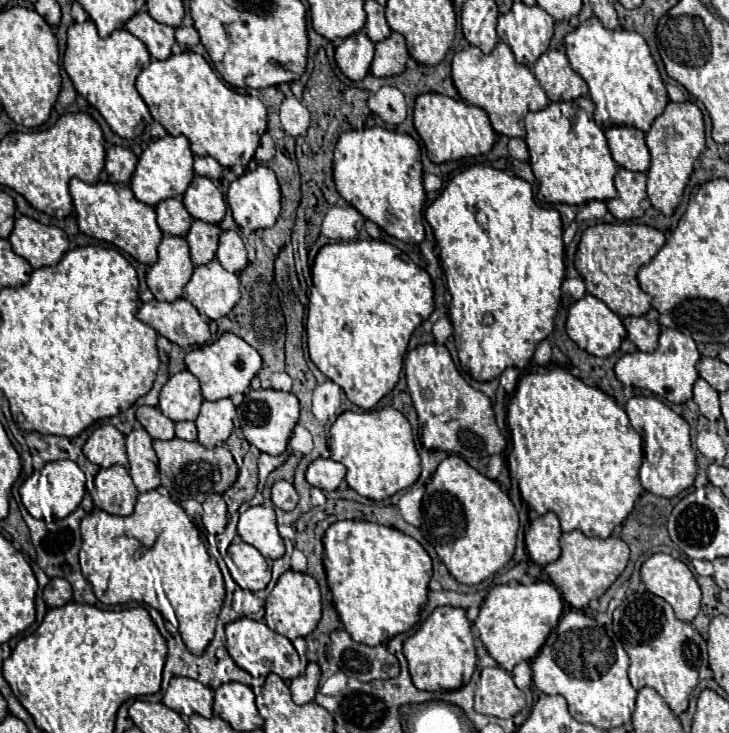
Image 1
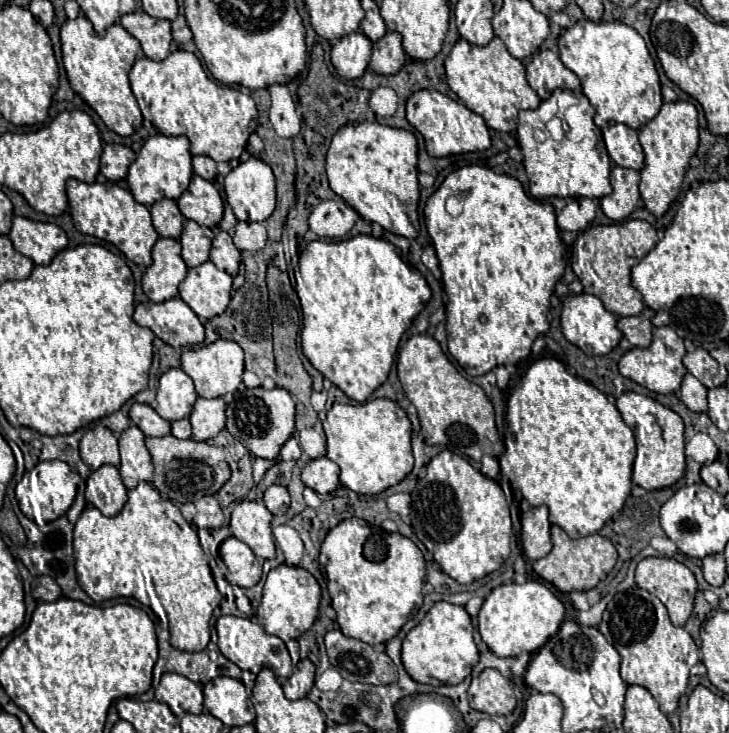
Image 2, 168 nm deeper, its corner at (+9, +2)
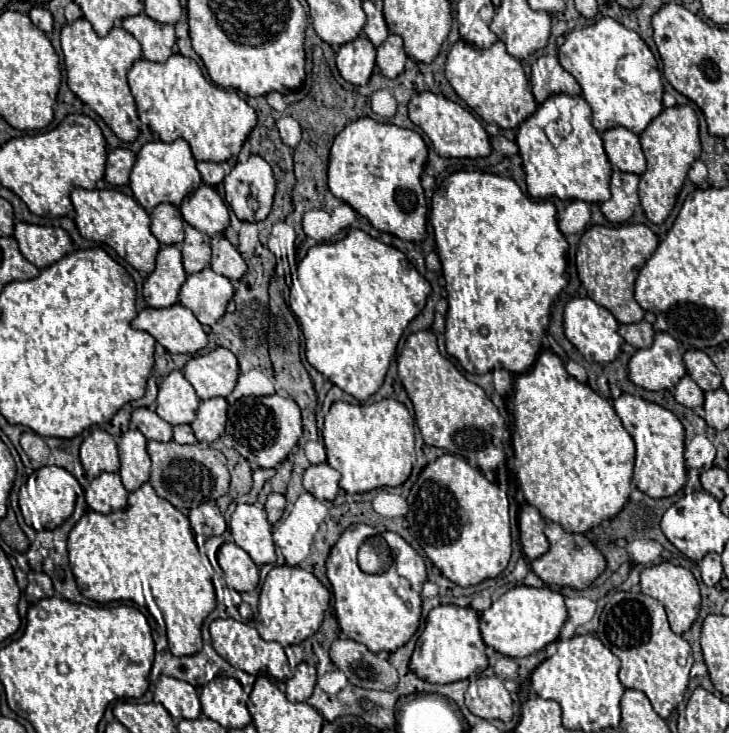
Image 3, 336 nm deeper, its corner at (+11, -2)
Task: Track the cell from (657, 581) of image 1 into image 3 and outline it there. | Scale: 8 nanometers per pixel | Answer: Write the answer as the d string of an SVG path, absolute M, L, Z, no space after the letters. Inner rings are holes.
M661 562L657 566L645 568L641 572L641 592L645 596L657 598L665 606L667 616L669 616L669 624L671 624L671 630L675 634L687 632L693 626L693 622L697 620L697 614L699 614L699 608L701 608L699 584L697 584L695 576L687 568L675 566L671 562Z

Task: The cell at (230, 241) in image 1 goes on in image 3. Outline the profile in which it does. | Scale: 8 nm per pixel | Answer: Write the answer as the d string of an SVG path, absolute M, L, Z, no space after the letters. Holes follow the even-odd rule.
M219 236L213 240L213 256L211 256L211 268L213 272L229 278L229 280L241 280L247 274L247 264L237 252L237 248L225 238Z

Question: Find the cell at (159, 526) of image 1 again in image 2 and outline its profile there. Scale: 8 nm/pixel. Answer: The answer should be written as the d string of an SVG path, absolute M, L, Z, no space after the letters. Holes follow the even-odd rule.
M141 482L135 490L129 490L127 504L113 518L103 516L95 506L87 506L75 524L73 548L75 548L77 580L89 598L93 598L95 602L111 600L119 596L135 598L156 614L153 615L152 621L154 625L157 625L156 632L157 628L163 630L158 626L160 624L158 617L169 618L169 632L171 632L173 648L179 648L183 652L199 652L207 648L209 620L211 620L215 606L221 600L221 594L215 586L211 568L205 560L205 552L197 538L197 532L181 516L179 508L173 502L161 500L161 496L157 494L157 490L151 488L151 484Z

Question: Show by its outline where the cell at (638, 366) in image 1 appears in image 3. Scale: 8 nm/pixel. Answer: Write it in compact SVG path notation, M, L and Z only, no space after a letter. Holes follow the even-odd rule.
M657 332L653 346L637 350L629 362L631 382L647 390L671 390L683 376L683 358L667 332Z

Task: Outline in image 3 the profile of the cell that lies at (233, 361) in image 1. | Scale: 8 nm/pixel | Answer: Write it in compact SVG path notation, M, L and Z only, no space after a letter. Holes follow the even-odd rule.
M215 348L209 354L193 356L183 368L183 374L193 384L201 400L215 396L225 398L231 394L237 382L239 364L233 352L225 348Z

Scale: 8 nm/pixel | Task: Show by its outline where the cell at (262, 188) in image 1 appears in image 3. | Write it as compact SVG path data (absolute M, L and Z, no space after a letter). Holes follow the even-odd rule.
M261 156L239 162L223 180L225 200L239 220L259 222L271 212L275 178L271 166Z

